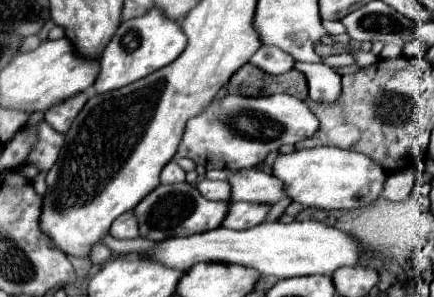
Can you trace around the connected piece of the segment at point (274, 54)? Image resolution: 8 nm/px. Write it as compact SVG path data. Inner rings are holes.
M263 45L261 49L257 49L253 53L253 57L249 59L251 65L259 67L261 71L269 73L269 75L281 75L281 73L287 73L293 69L293 63L295 59L281 51L279 47L273 47L273 45Z

